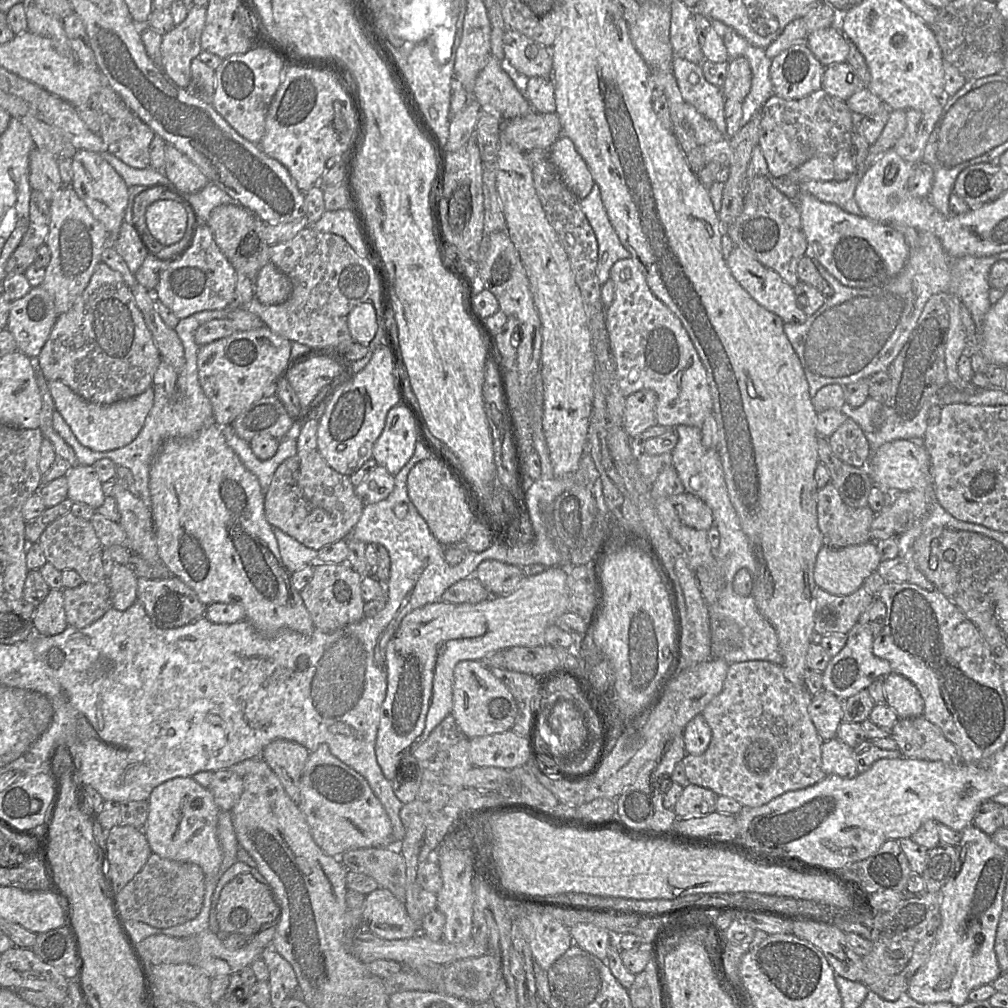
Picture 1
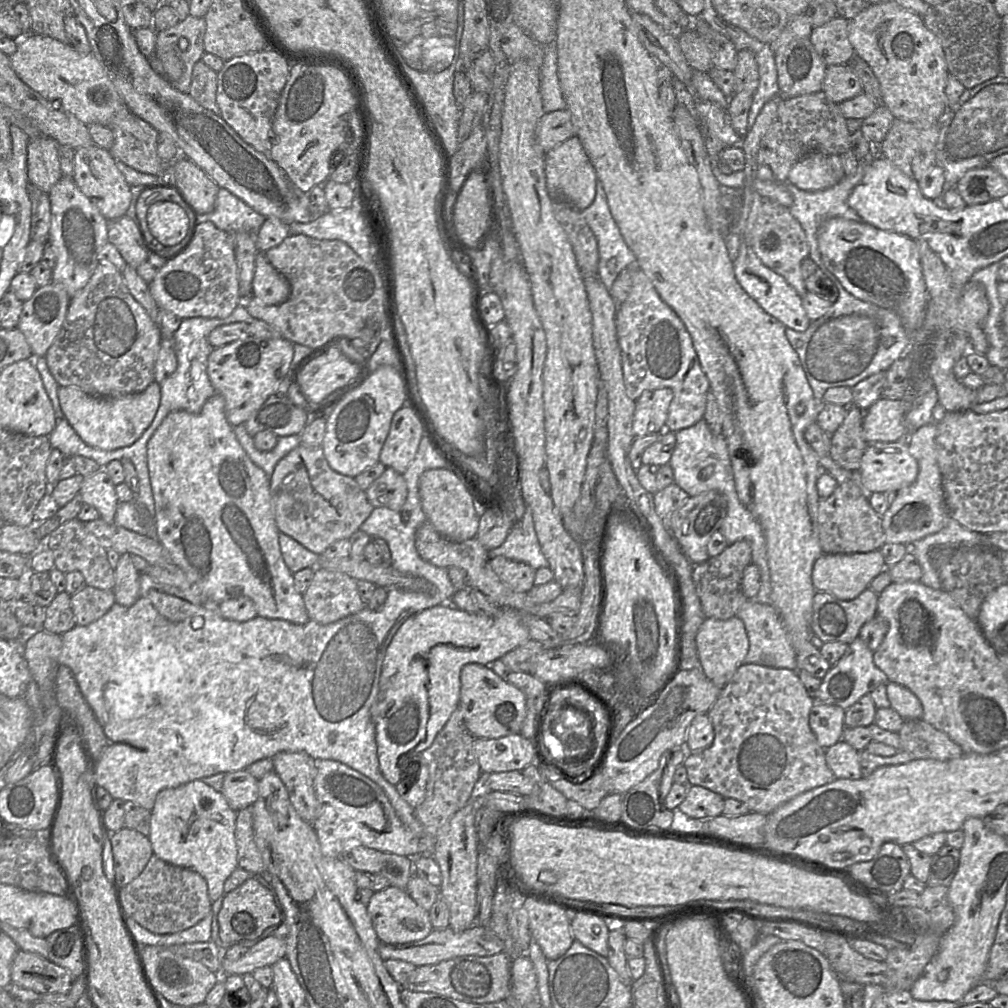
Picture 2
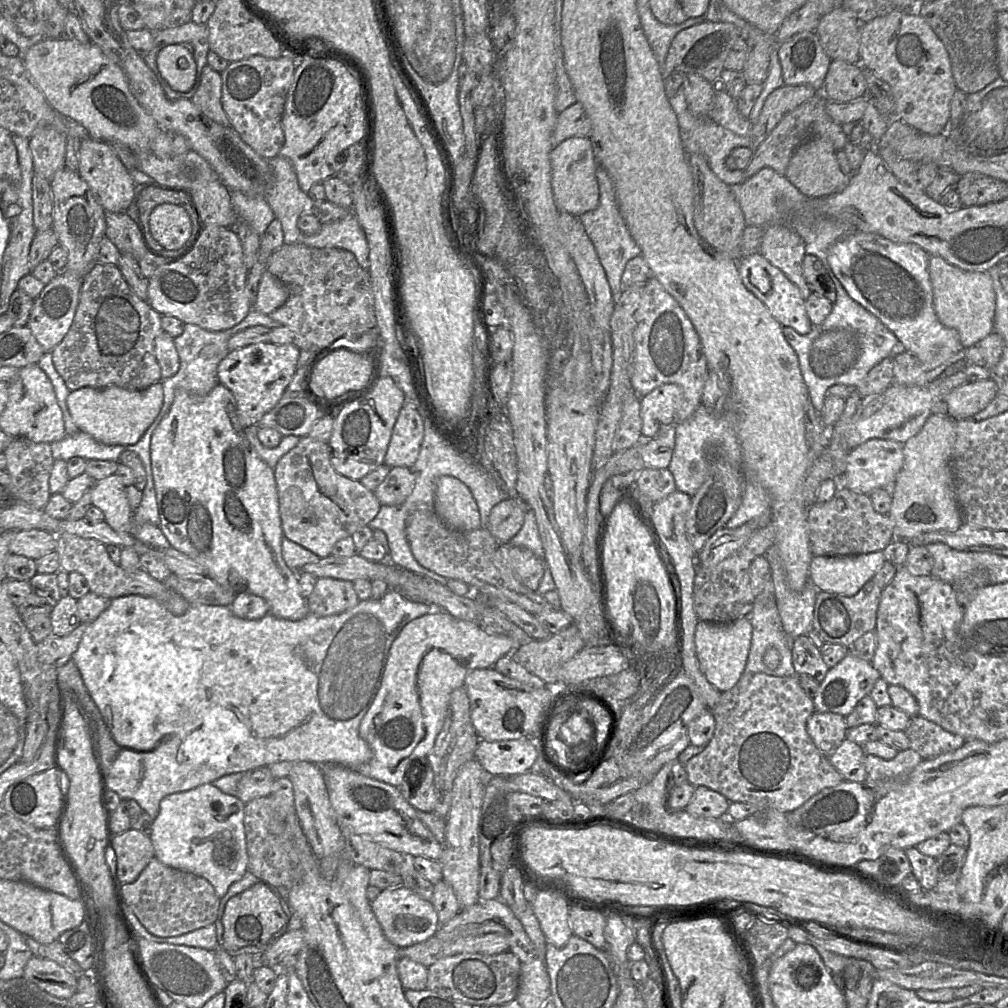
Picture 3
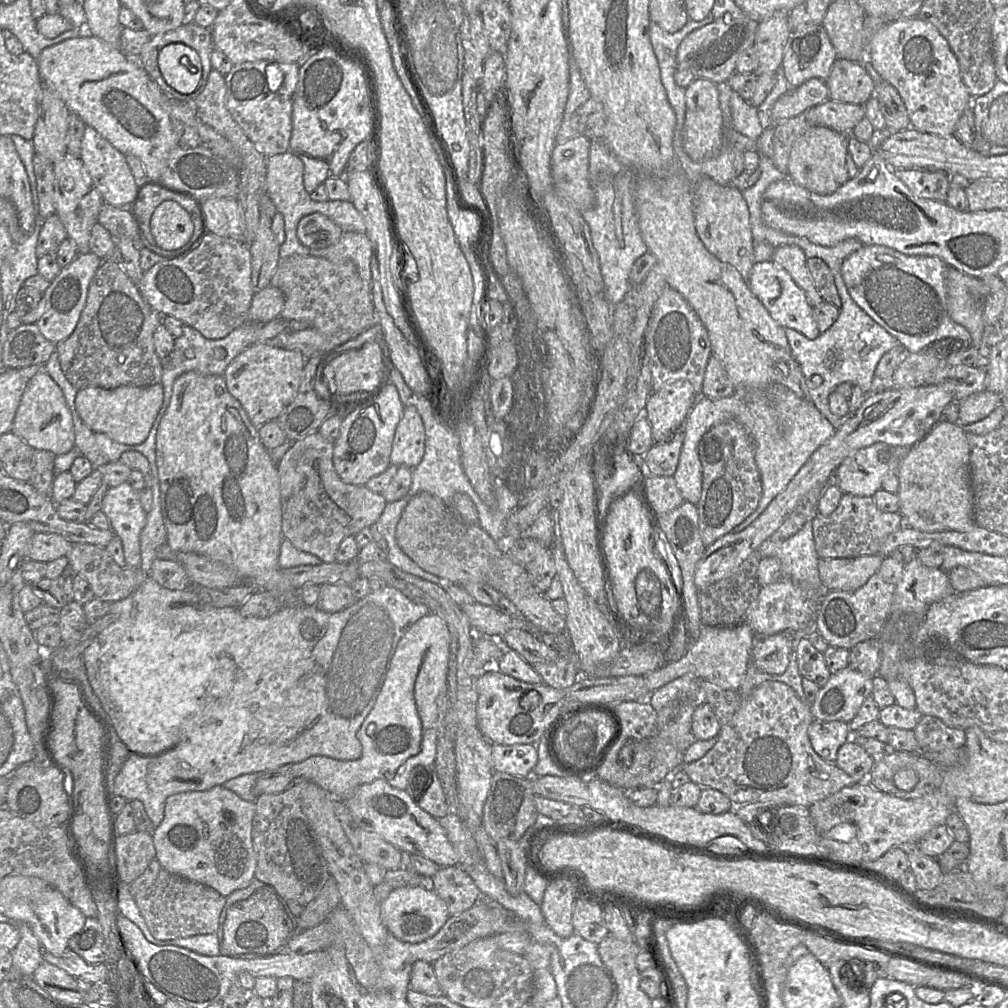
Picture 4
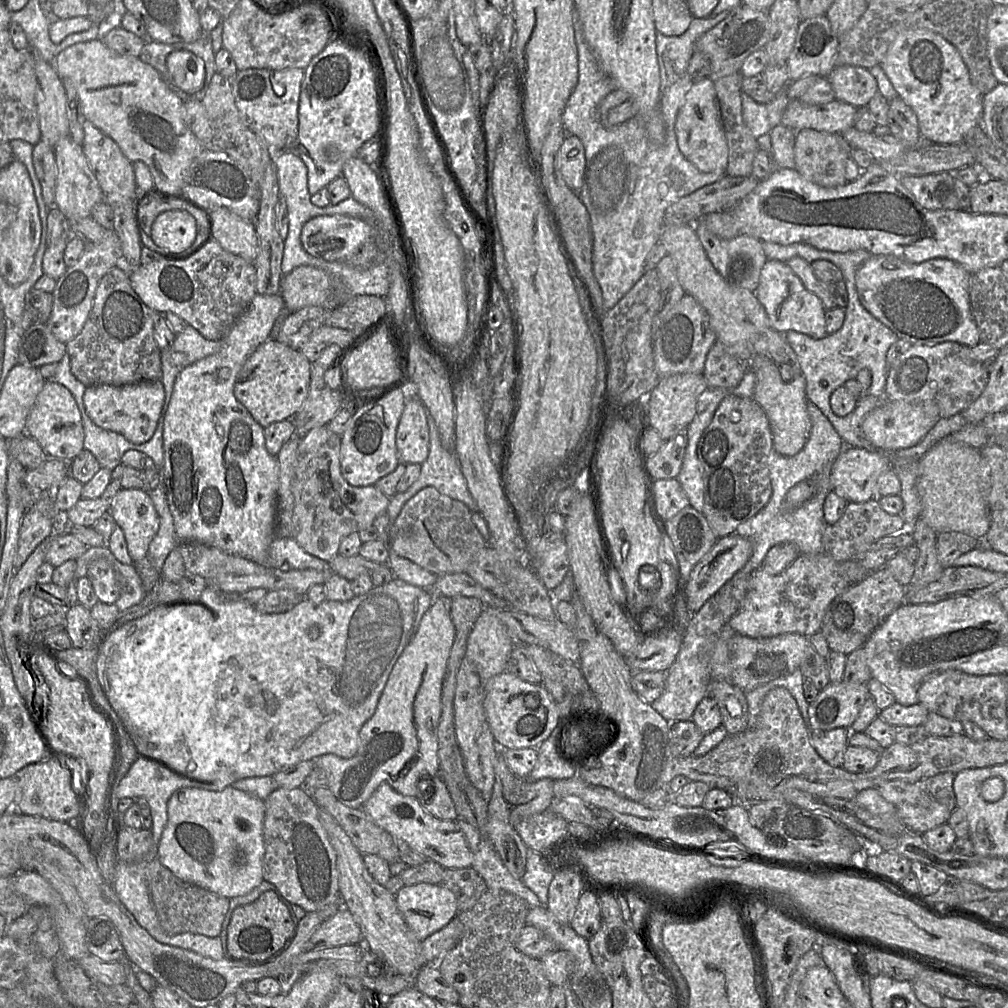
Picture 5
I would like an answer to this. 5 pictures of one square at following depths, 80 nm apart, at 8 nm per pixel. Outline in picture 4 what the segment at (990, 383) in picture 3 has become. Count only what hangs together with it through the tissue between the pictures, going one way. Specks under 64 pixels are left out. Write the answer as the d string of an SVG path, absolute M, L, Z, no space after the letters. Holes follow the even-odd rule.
M985 389L960 400L958 402L959 424L966 425L985 418L1001 402L1001 395Z

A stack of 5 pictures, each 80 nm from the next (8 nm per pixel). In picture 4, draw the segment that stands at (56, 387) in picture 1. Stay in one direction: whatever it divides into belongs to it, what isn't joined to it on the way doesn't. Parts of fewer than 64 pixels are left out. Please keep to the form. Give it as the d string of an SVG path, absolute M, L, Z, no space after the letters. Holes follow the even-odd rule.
M158 383L117 388L85 387L78 390L74 404L82 421L95 433L103 433L122 444L138 445L147 439L163 400L163 386Z

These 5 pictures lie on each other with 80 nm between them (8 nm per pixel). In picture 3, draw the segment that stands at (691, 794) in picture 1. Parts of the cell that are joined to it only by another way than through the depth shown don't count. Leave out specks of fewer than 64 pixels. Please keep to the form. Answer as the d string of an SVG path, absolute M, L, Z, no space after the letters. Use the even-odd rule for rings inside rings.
M697 786L684 810L699 818L725 818L729 804L730 801L722 794L705 786Z

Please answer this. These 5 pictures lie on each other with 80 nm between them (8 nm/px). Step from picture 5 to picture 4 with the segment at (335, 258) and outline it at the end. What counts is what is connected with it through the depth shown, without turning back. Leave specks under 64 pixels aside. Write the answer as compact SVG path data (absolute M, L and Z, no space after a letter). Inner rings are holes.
M320 213L305 215L297 227L298 239L311 249L325 248L336 243L342 232L334 221Z

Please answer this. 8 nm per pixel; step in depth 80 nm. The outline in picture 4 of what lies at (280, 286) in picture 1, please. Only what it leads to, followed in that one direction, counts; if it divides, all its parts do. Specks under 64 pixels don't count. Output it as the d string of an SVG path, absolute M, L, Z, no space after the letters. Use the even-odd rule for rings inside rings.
M269 285L254 294L248 321L264 325L280 316L284 304L284 293L277 287Z

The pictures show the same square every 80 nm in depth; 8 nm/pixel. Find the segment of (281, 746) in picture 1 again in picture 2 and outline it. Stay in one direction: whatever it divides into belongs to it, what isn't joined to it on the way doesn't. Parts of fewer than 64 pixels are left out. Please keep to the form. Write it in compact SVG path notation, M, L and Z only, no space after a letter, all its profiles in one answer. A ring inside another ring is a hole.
M280 752L272 761L273 771L284 783L296 812L312 824L318 807L314 789L315 760L305 752Z

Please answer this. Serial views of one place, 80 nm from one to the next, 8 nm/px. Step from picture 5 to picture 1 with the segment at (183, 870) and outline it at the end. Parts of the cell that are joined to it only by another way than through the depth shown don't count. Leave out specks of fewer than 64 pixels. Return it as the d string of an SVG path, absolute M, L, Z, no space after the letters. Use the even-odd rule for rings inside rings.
M177 777L154 788L147 802L149 814L145 835L152 853L177 862L195 863L202 868L205 876L218 876L220 878L222 875L220 873L222 851L217 838L217 825L221 809L216 804L211 791L192 777Z

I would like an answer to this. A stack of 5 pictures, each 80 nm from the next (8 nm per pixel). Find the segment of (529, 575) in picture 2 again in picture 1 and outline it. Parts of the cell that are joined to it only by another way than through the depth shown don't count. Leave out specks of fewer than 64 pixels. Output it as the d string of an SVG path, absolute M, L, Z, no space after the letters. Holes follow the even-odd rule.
M497 560L481 562L473 575L490 595L511 593L526 576L521 567Z

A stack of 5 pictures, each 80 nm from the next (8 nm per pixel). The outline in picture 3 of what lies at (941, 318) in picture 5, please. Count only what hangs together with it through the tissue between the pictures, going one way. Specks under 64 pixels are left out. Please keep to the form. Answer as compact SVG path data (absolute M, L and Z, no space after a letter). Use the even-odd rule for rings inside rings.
M856 232L830 247L828 263L850 298L877 317L897 337L903 346L902 352L913 354L926 366L945 365L947 368L950 358L963 349L958 332L944 326L936 315L928 270L929 254L919 246L895 243L872 233Z

